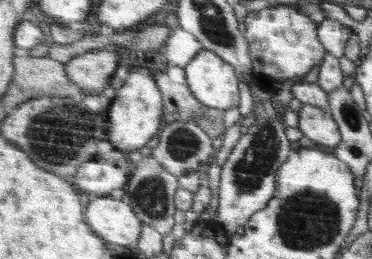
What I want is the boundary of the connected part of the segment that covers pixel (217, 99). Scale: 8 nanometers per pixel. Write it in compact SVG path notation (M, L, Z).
M205 49L186 68L192 92L219 111L239 105L239 87L233 65L215 51Z

